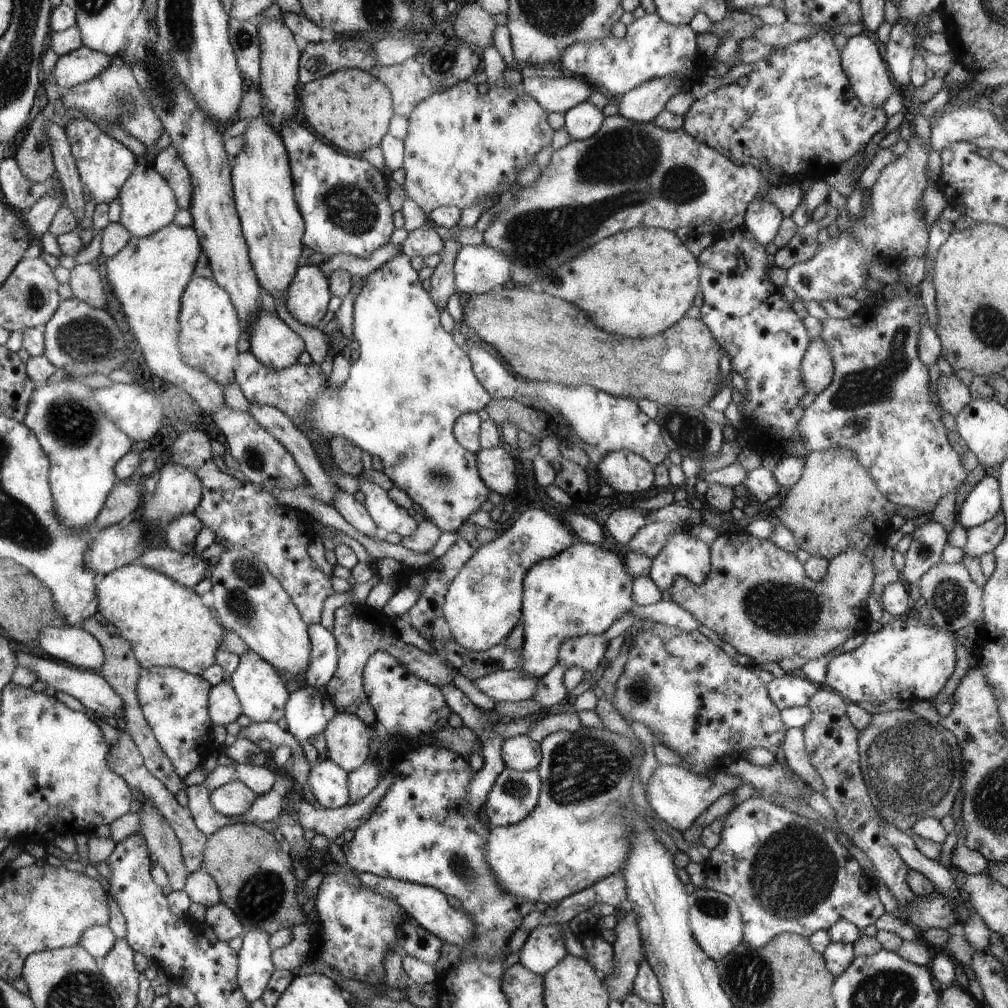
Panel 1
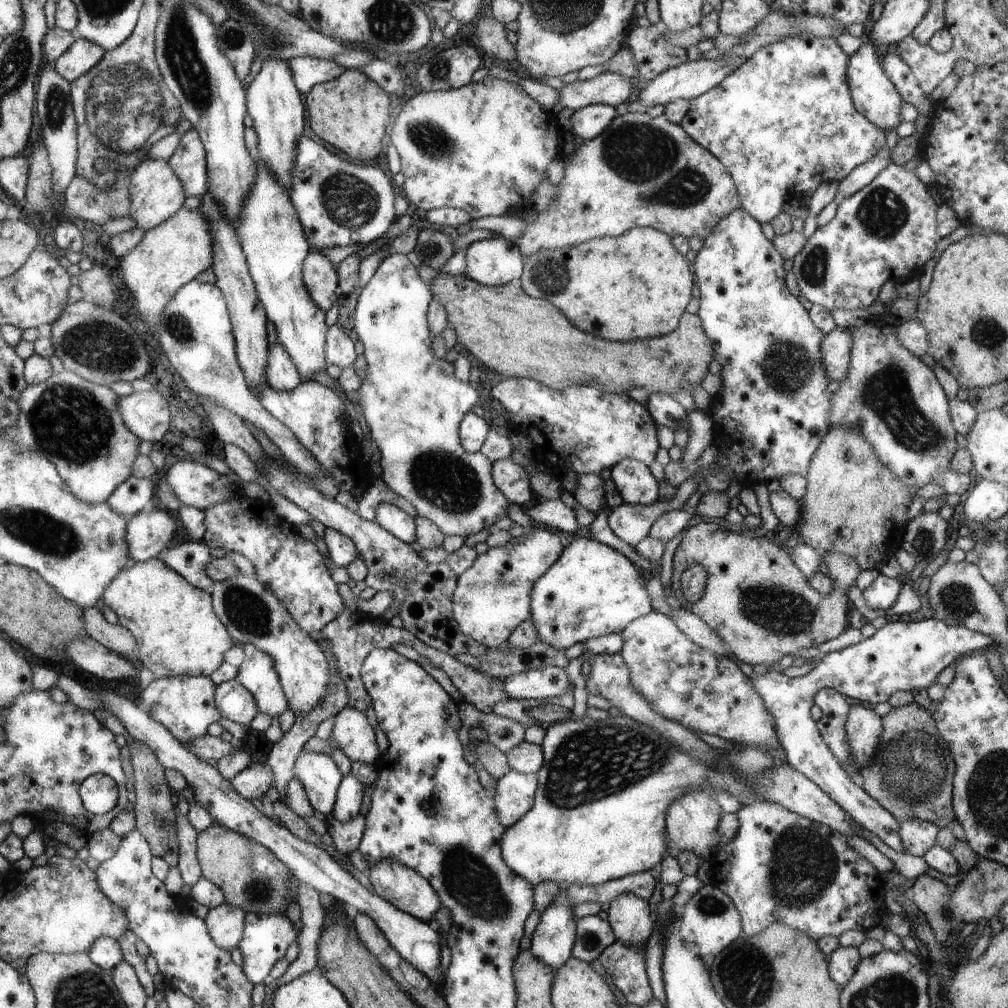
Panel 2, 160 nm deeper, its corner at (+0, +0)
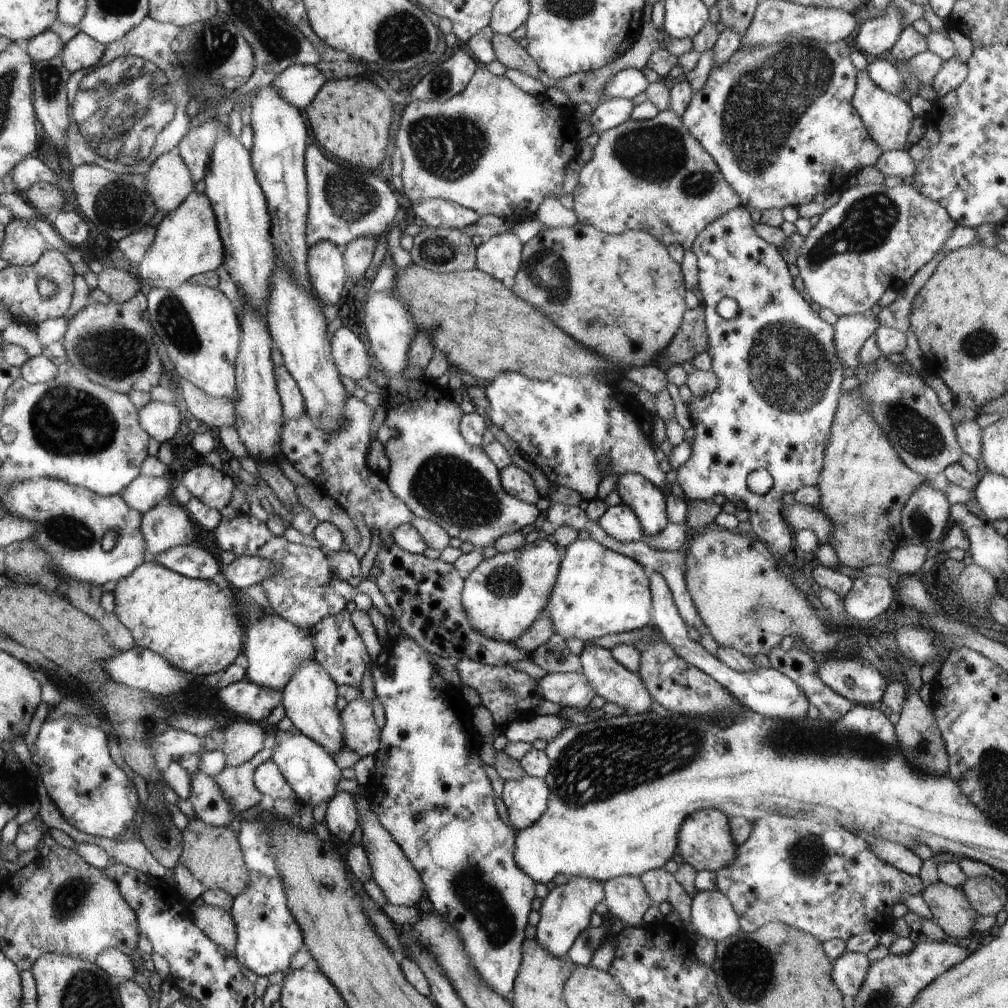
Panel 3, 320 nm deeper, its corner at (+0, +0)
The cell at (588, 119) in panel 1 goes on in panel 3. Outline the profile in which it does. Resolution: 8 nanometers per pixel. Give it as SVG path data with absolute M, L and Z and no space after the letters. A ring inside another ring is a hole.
M627 98L602 100L590 115L588 122L595 132L602 134L605 130L628 121L634 107L634 102Z

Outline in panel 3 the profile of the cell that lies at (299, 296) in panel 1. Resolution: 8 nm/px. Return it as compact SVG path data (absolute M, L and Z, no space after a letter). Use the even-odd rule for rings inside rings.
M320 241L311 245L307 255L312 290L324 306L335 304L349 277L346 257L332 241Z

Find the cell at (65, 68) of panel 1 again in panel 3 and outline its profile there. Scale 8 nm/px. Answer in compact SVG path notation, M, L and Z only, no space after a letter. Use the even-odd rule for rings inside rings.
M80 32L64 44L61 57L64 66L73 73L80 69L91 70L99 66L106 50L105 44L94 40L86 33Z

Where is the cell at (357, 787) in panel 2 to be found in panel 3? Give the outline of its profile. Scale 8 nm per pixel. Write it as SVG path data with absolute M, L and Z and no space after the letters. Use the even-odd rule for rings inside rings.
M348 791L339 792L327 804L323 822L328 826L332 838L342 845L350 842L352 832L359 826L358 811L352 794Z

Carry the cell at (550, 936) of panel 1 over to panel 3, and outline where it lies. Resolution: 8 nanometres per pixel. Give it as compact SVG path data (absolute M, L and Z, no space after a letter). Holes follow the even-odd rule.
M582 875L566 876L557 880L556 887L549 890L547 896L542 899L535 939L539 940L540 944L543 944L544 948L547 948L554 956L567 956L578 934L588 928L594 908L604 900L604 889L603 883L599 880Z

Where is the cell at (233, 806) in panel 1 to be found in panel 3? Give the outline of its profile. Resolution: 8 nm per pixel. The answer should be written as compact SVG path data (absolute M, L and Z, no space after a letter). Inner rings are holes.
M272 759L265 760L258 765L258 768L255 768L253 779L256 788L267 800L270 799L272 802L278 799L294 801L298 798L294 789L286 782L285 776Z

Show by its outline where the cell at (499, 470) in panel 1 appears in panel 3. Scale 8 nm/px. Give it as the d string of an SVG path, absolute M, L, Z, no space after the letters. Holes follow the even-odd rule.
M512 464L499 471L499 476L502 487L513 497L527 501L531 505L536 505L538 499L541 498L527 470Z

